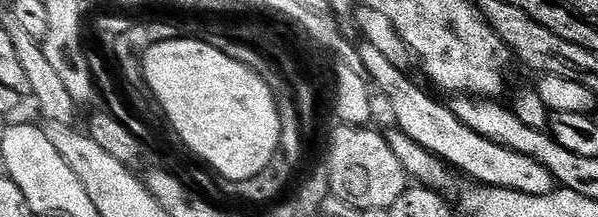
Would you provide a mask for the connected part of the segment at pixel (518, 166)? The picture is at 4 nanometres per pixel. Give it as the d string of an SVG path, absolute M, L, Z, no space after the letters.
M361 41L358 45L362 65L371 83L386 96L393 123L408 138L412 138L424 149L450 165L455 173L470 176L473 183L484 184L487 188L503 188L516 190L520 194L548 194L554 191L556 181L552 173L536 158L528 158L528 154L520 154L516 150L508 150L508 146L492 142L484 138L484 134L476 134L476 130L468 130L460 118L451 110L449 103L440 104L426 91L422 90L408 75L407 71L392 65L376 46Z

